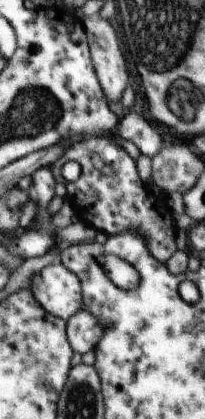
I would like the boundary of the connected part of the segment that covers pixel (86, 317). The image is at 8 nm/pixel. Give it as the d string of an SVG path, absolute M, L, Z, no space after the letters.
M82 309L67 323L68 341L71 342L74 353L83 355L96 350L96 343L104 333L104 327L96 321L96 315Z

